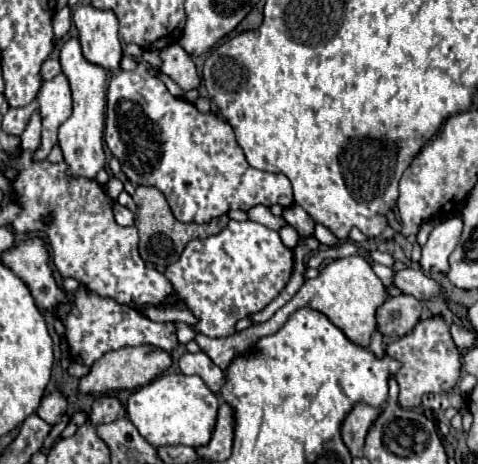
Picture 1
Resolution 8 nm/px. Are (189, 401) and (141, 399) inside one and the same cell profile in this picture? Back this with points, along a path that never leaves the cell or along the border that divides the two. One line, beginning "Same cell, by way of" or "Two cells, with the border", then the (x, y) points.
Same cell, by way of (164, 406)

